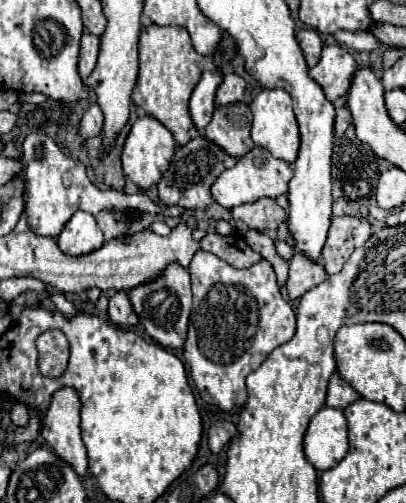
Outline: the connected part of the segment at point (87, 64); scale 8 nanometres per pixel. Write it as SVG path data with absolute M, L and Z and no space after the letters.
M84 33L80 47L80 61L78 61L78 73L82 79L86 79L94 71L98 53L100 53L100 39L90 33Z

